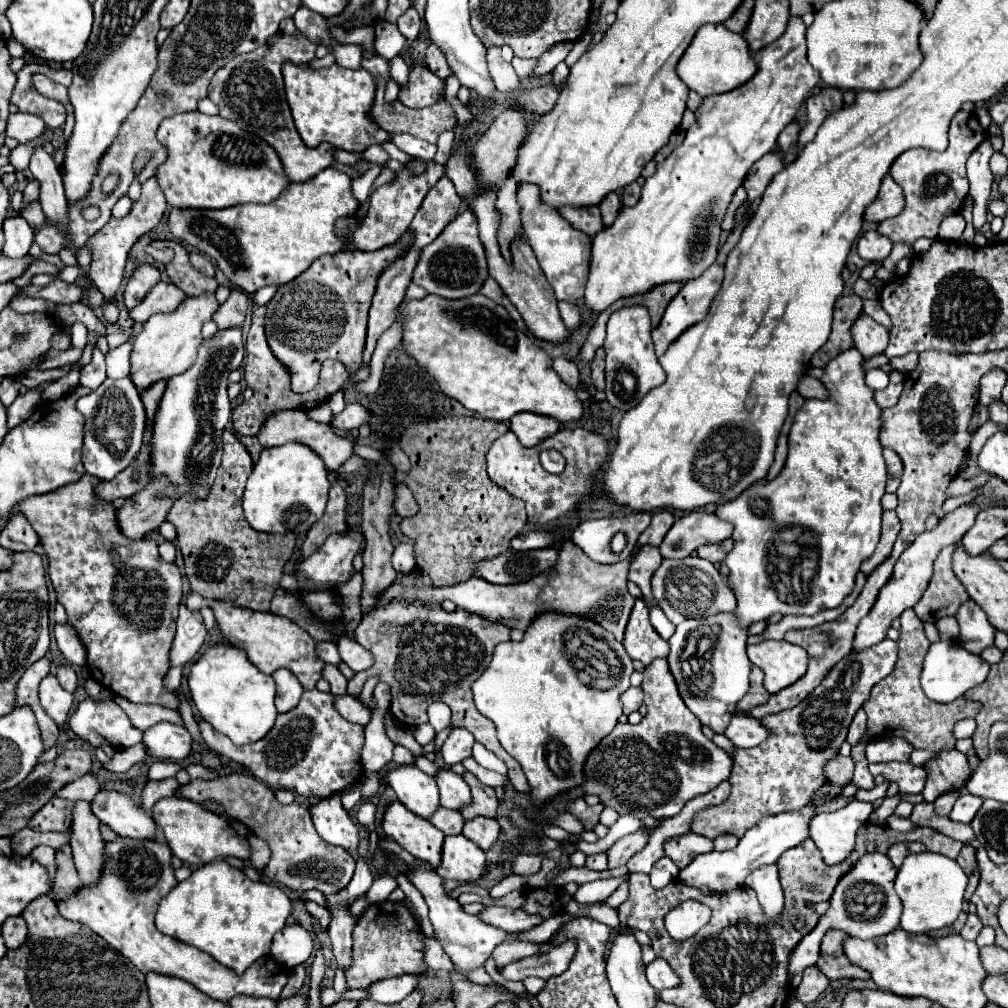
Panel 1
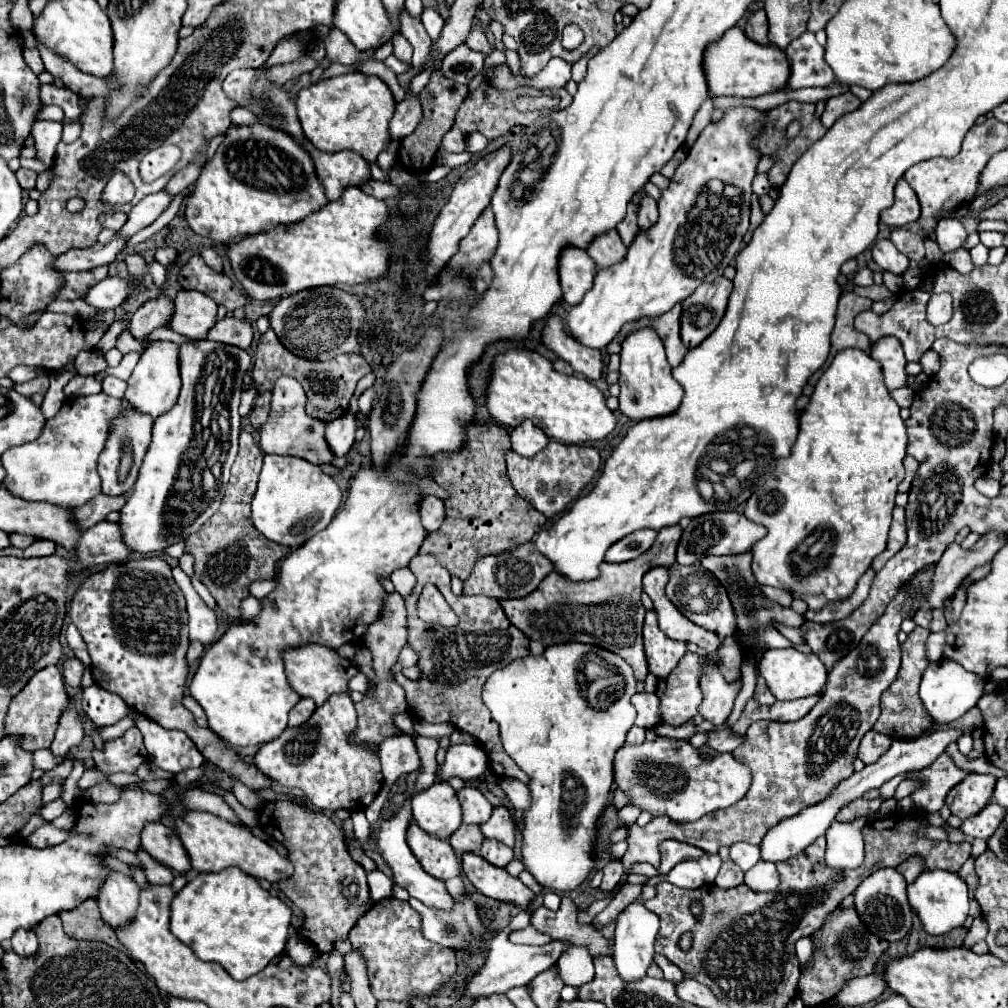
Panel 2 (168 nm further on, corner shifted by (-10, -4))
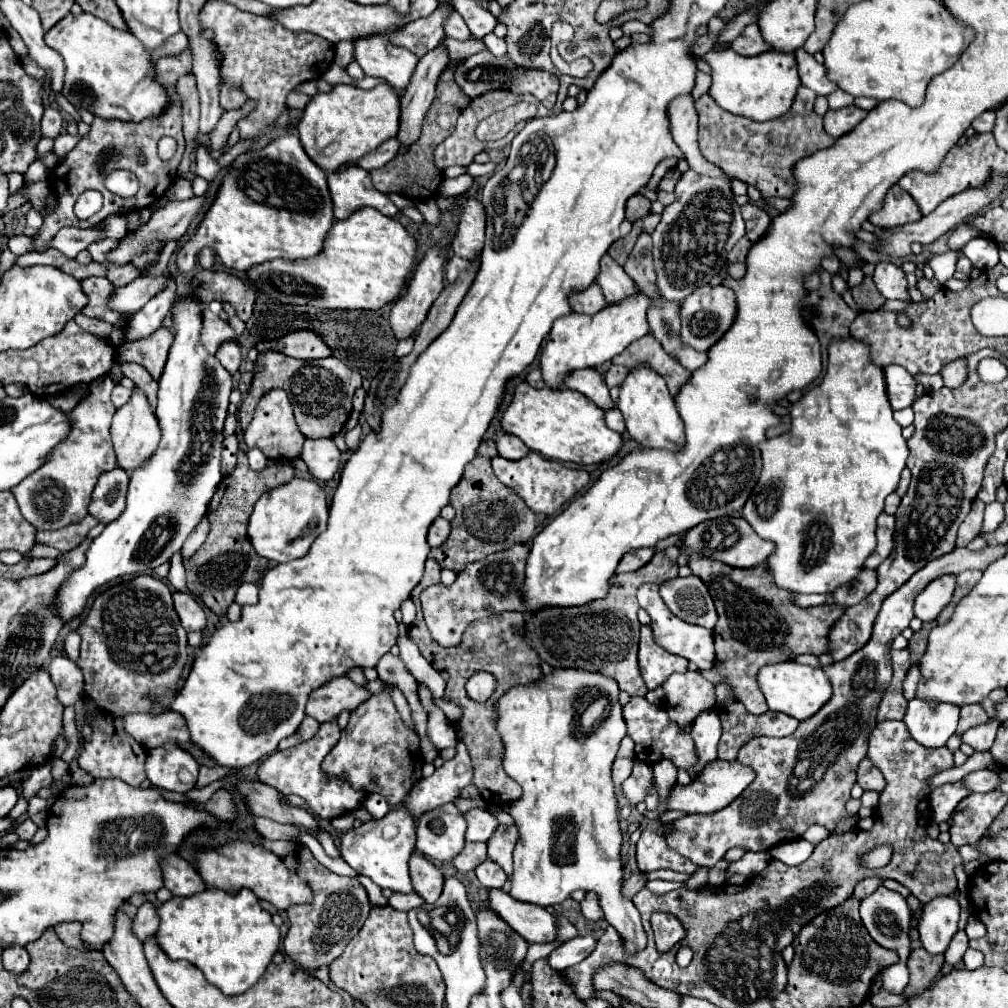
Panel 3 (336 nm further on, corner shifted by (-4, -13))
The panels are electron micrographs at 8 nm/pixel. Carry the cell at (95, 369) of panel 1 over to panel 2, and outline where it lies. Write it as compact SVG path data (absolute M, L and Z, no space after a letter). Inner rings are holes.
M105 376L103 378L103 390L107 396L113 396L113 398L121 398L125 394L125 388L127 384L115 376Z

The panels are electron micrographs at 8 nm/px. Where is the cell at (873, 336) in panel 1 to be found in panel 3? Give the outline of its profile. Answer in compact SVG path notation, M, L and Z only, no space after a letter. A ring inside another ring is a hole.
M889 365L885 367L885 377L887 377L887 395L891 401L891 407L895 411L911 407L915 397L917 397L917 381L899 365Z

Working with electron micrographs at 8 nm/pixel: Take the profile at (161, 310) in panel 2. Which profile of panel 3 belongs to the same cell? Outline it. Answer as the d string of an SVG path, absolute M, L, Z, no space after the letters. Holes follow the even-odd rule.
M159 327L151 337L147 337L147 341L137 341L133 345L119 347L117 357L119 361L133 361L143 365L151 373L151 377L159 381L171 343L173 343L173 333L165 327Z

